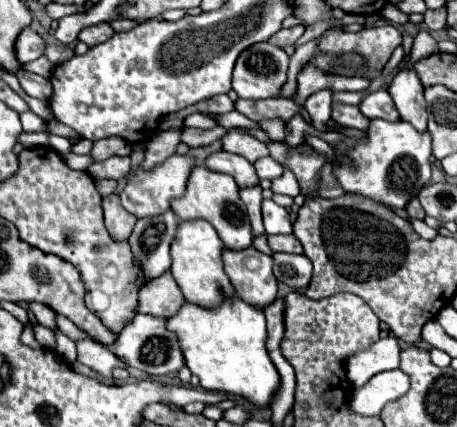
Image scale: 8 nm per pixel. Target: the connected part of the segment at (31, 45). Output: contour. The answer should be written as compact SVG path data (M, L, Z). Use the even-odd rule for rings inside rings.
M25 28L19 34L19 40L17 40L17 56L19 56L19 60L23 64L27 64L27 62L37 60L43 54L45 54L45 40L37 32L33 32L31 28Z

